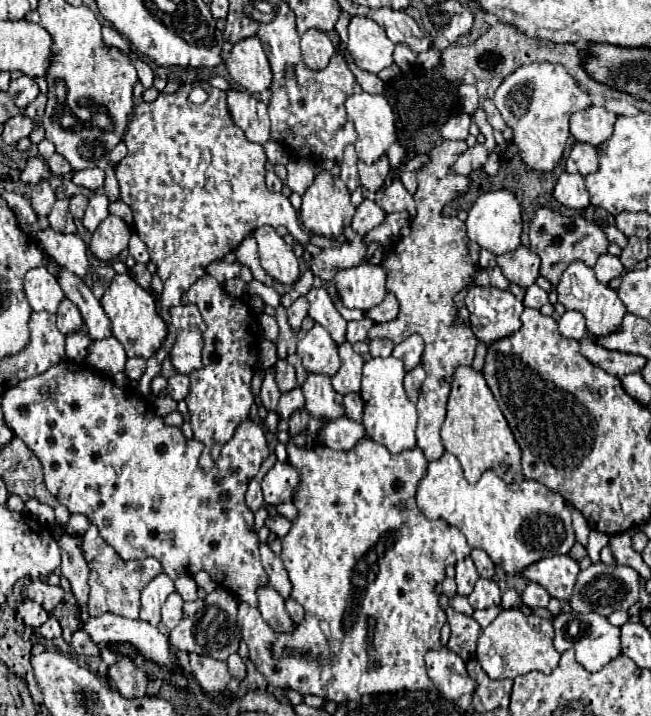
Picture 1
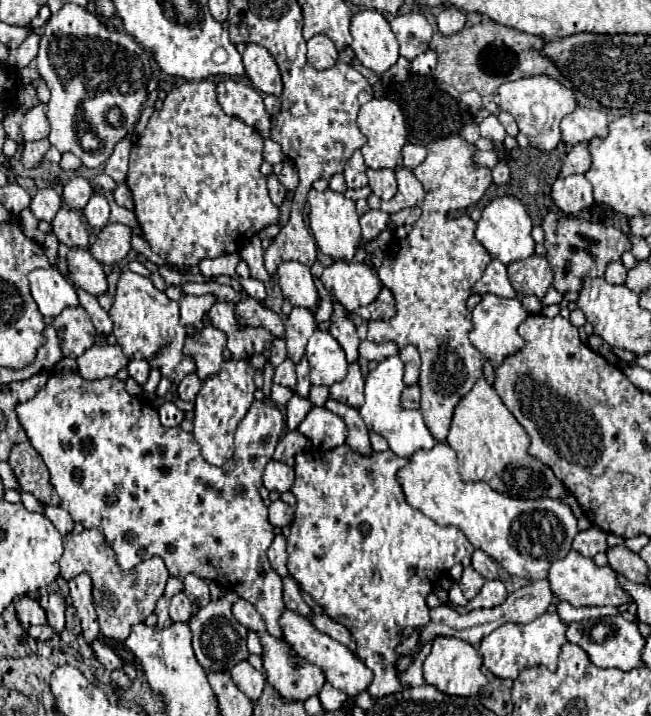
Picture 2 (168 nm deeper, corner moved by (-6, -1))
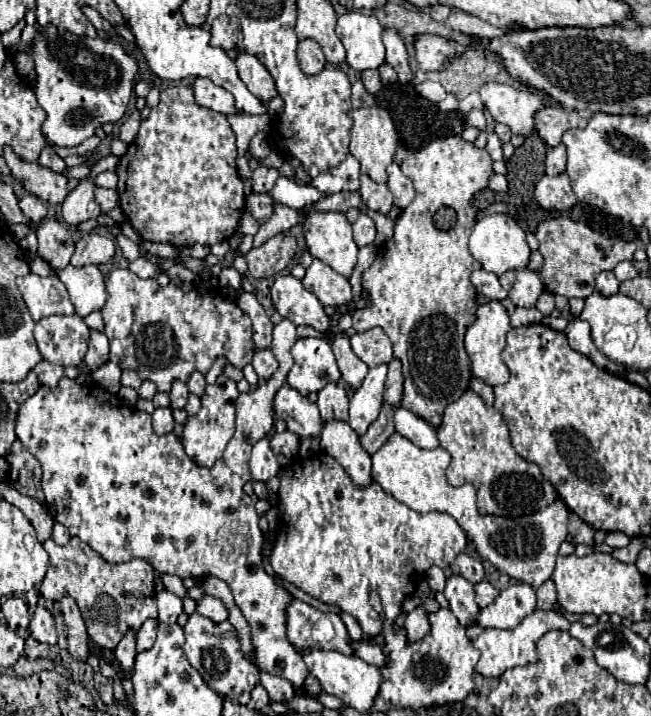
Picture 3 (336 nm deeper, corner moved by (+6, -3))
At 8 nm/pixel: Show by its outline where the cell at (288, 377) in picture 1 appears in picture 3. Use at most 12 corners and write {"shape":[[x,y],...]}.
{"shape":[[256,349],[252,365],[260,379],[278,369],[270,349]]}

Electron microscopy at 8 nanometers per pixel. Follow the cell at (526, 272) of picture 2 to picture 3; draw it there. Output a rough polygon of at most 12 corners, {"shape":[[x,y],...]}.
{"shape":[[506,271],[500,285],[516,307],[534,307],[544,291],[536,271]]}

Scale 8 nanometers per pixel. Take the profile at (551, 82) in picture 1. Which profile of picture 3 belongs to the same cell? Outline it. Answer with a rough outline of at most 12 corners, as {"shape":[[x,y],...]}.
{"shape":[[504,83],[480,87],[484,107],[512,133],[532,133],[542,97]]}

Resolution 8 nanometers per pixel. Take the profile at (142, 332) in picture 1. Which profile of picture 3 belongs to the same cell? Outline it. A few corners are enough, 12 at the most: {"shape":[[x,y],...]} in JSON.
{"shape":[[130,269],[106,279],[110,361],[154,381],[252,361],[252,321],[220,287]]}

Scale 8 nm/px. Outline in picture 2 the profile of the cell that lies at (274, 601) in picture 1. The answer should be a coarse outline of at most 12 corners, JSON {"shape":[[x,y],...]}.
{"shape":[[284,609],[284,641],[324,669],[326,681],[356,695],[372,671],[306,617]]}

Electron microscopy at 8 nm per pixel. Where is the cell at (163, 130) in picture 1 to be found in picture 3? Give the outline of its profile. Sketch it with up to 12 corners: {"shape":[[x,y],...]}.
{"shape":[[168,87],[118,163],[144,241],[214,245],[244,211],[236,137]]}

